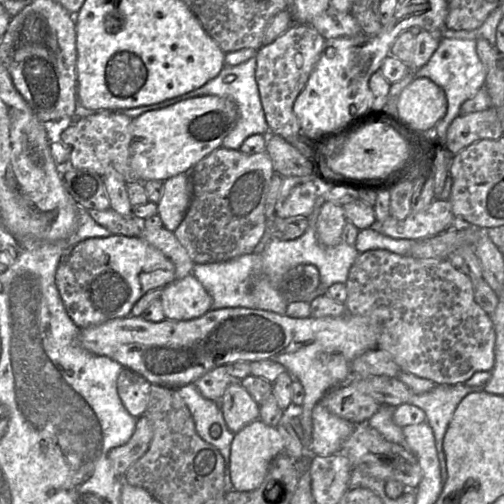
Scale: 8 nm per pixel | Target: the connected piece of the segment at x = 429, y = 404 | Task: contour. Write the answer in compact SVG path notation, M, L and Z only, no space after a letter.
M462 383L436 384L427 392L414 394L408 401L409 404L417 406L425 412L426 422L433 430L443 483L447 479L443 440L448 425L462 399L470 393L483 390L484 386L469 387Z

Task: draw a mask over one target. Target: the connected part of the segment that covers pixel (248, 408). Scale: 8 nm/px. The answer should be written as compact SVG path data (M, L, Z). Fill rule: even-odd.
M235 380L229 384L221 399L216 402L222 410L228 428L233 433L259 419L259 403L240 384L240 381Z

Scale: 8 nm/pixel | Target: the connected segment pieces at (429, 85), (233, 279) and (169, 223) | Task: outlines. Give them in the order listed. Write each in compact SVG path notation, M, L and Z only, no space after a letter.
M427 77L415 78L403 89L397 103L397 115L420 131L434 128L446 111L444 90Z
M318 196L312 213L307 217L308 227L298 238L281 240L271 238L263 251L243 254L228 261L214 263L197 263L193 267L192 274L204 286L212 298L211 309L226 307L245 307L256 309L257 303L253 298L253 288L257 279L268 278L270 285L278 290L283 275L292 267L300 264L313 264L319 271L320 286L303 301L311 302L315 297L326 293L326 289L333 283L345 283L349 269L359 255L353 245L340 242L333 247L324 247L319 244L316 234L316 221L321 205L325 200Z
M178 174L164 181L163 186L163 195L157 203L157 215L166 230L174 231L182 222L191 201L190 174Z

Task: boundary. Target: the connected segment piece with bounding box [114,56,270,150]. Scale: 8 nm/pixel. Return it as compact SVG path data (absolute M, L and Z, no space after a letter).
M256 56L250 58L248 61L239 64L237 66L224 66L222 71L219 73L217 77L210 80L208 83L203 85L202 87L191 91L189 93L183 94L181 96L160 102L158 104L152 104L148 106L141 106L136 108L130 108L126 110L118 110L114 112L119 112L127 115L132 120L142 115L145 112L163 109L169 106L172 106L180 101L184 101L190 98L214 95L219 97L224 97L231 99L235 102L239 111L239 118L232 129L232 131L224 138L222 141L222 147L226 149L236 149L239 150L243 141L253 134L262 134L268 135L270 133L269 126L266 122L264 111L262 108L259 90L256 82L256 66L257 66L257 58Z

